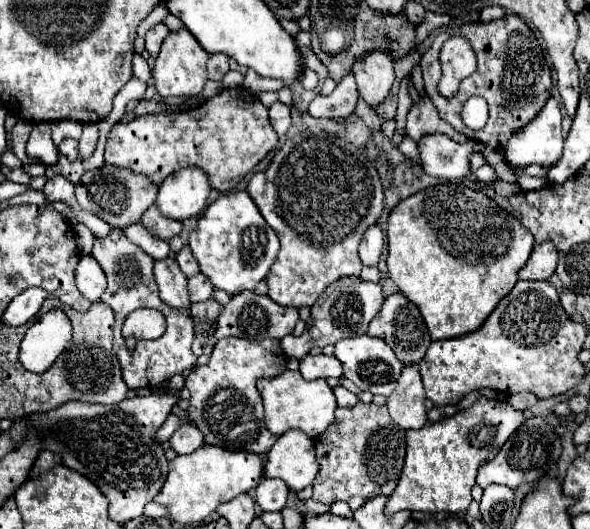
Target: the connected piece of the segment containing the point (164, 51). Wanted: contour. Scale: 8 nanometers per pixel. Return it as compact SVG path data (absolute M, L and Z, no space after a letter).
M181 28L177 32L171 32L161 46L161 52L155 60L153 66L153 78L155 78L155 88L161 98L169 96L197 96L201 94L207 78L207 60L209 54L195 42L195 36L187 32L187 28Z

